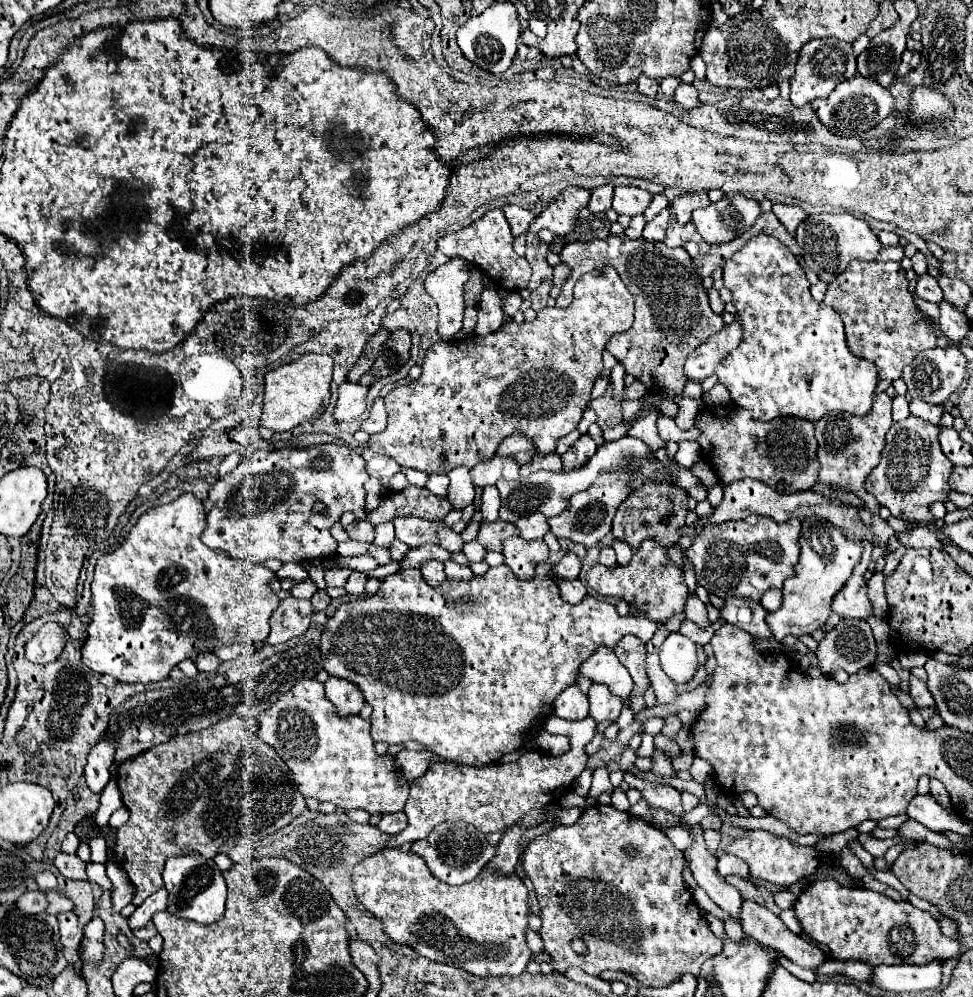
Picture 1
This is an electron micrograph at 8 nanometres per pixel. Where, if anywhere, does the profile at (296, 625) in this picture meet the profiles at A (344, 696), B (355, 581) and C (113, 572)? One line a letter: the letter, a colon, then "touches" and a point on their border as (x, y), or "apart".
A: apart
B: apart
C: touches (269, 619)

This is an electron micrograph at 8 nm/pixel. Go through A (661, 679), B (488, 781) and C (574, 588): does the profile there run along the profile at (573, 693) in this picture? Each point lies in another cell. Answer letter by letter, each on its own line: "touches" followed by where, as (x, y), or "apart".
A: apart
B: touches (568, 719)
C: apart

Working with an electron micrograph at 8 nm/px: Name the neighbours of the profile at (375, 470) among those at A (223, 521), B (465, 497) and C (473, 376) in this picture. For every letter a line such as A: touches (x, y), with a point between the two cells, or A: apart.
A: touches (365, 464)
B: apart
C: touches (385, 454)

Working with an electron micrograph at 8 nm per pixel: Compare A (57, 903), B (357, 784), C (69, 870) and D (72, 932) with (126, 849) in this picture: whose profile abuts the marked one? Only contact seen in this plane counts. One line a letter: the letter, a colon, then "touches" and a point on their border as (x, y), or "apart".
A: apart
B: touches (261, 739)
C: apart
D: apart

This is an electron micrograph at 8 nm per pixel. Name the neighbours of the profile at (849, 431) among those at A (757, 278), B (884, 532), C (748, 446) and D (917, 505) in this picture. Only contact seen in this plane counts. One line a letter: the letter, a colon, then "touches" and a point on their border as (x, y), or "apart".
A: touches (849, 411)
B: touches (870, 510)
C: touches (817, 452)
D: touches (875, 467)

